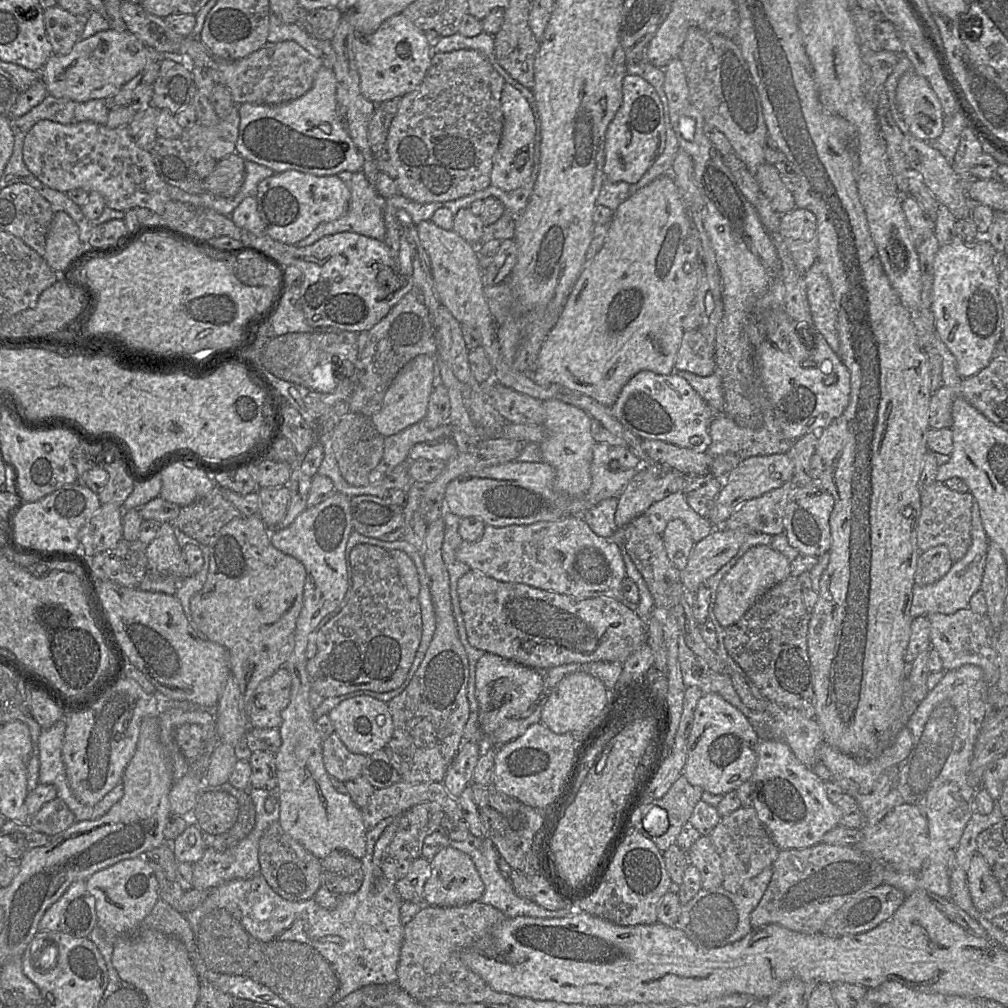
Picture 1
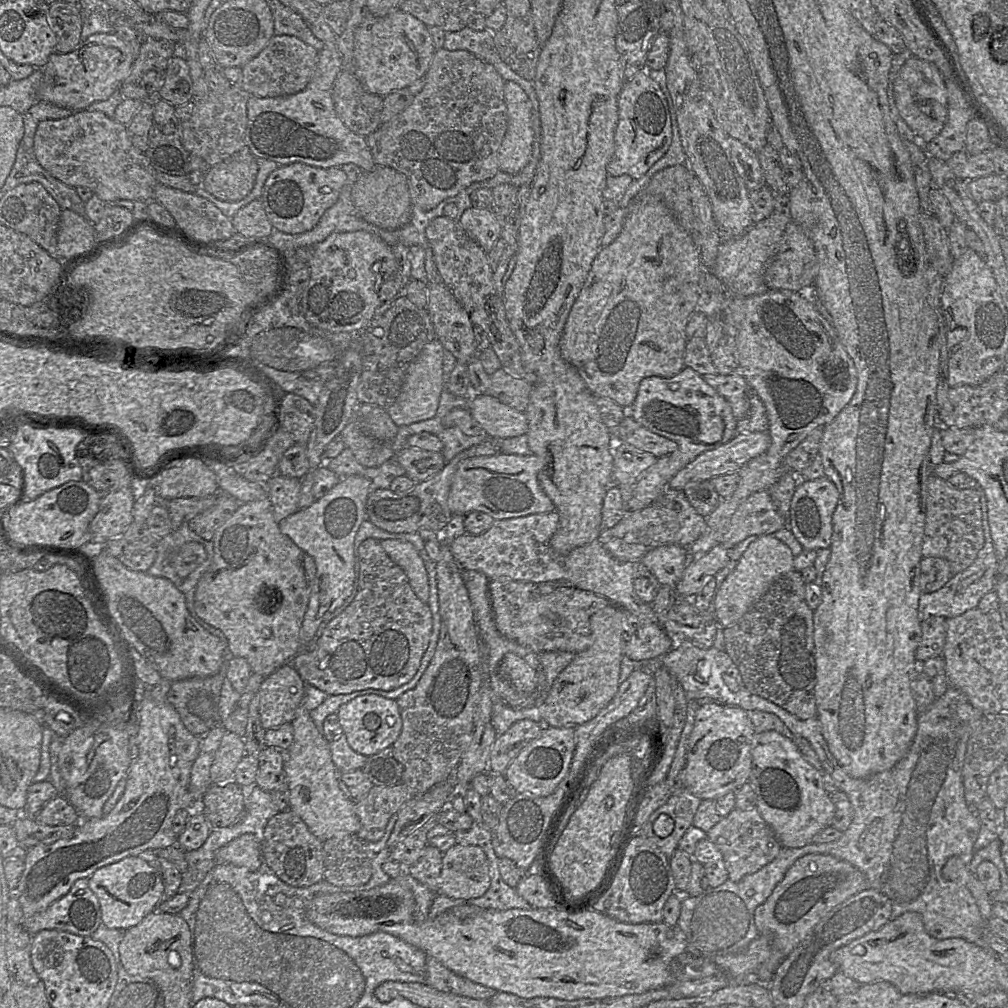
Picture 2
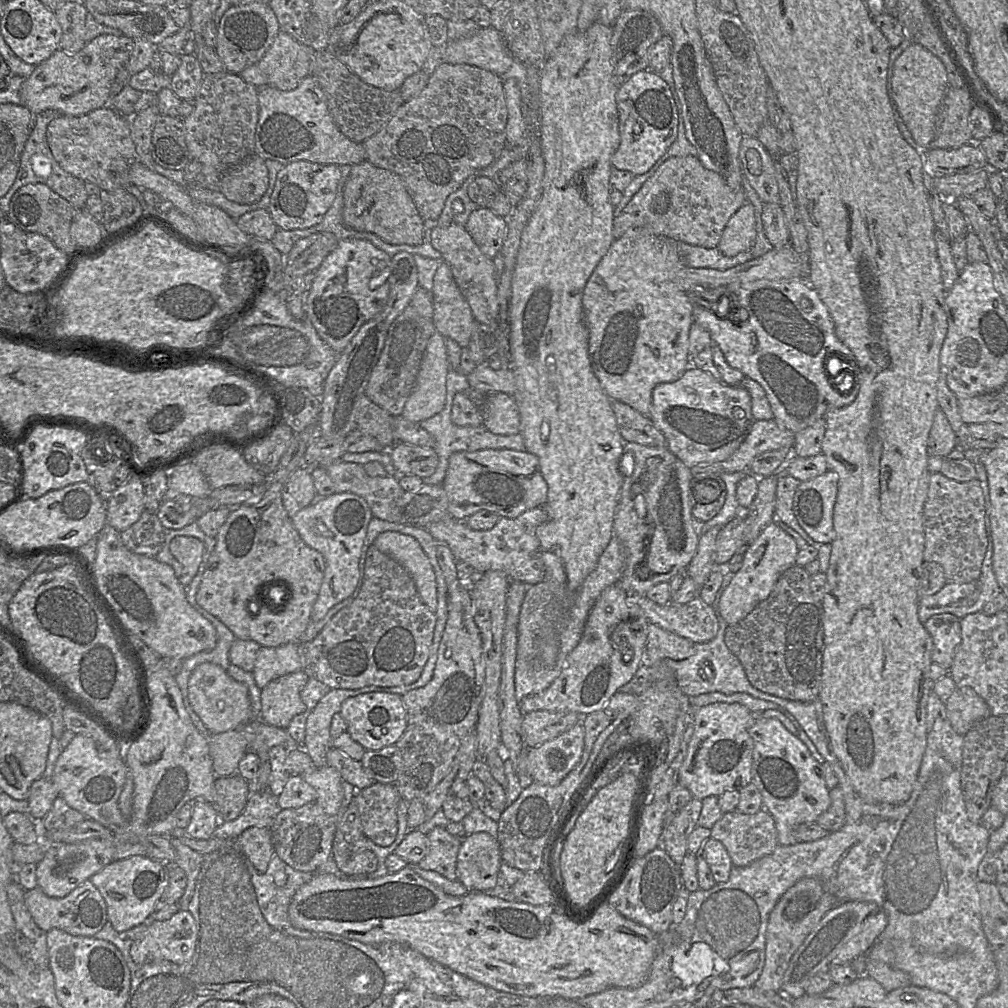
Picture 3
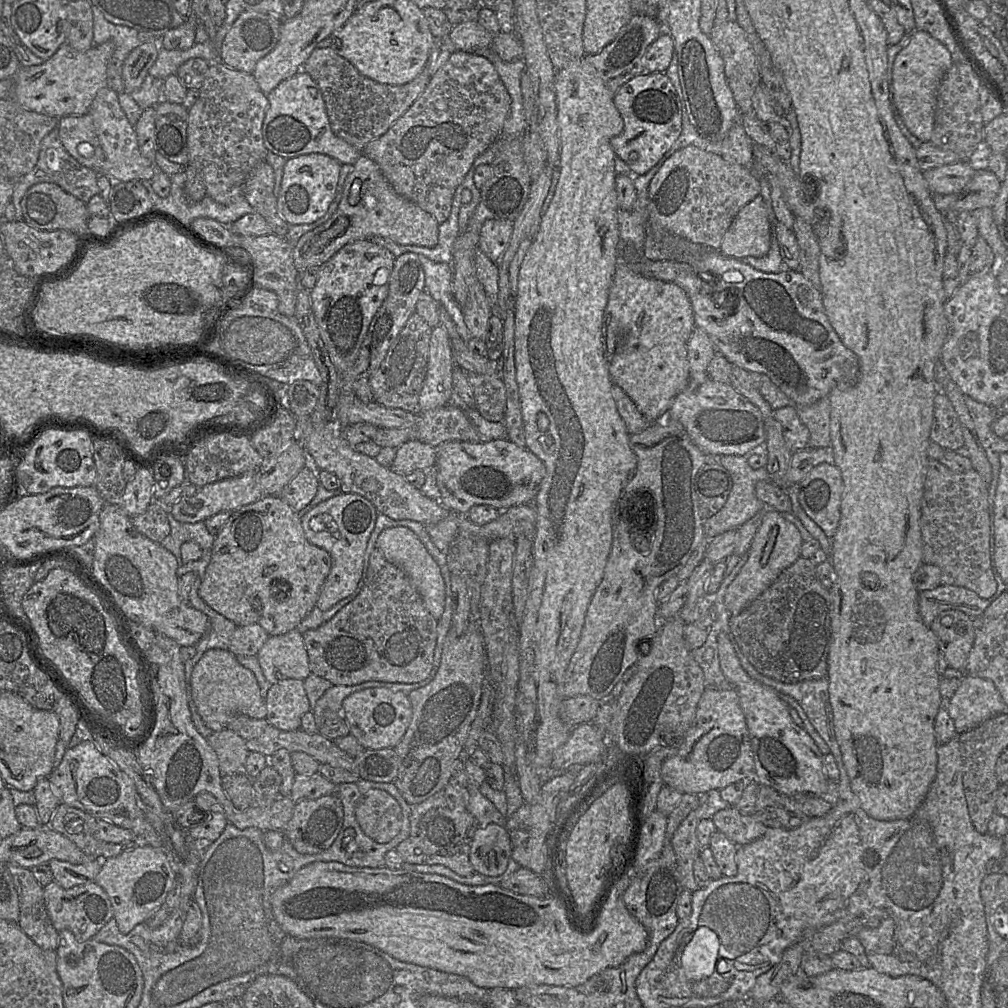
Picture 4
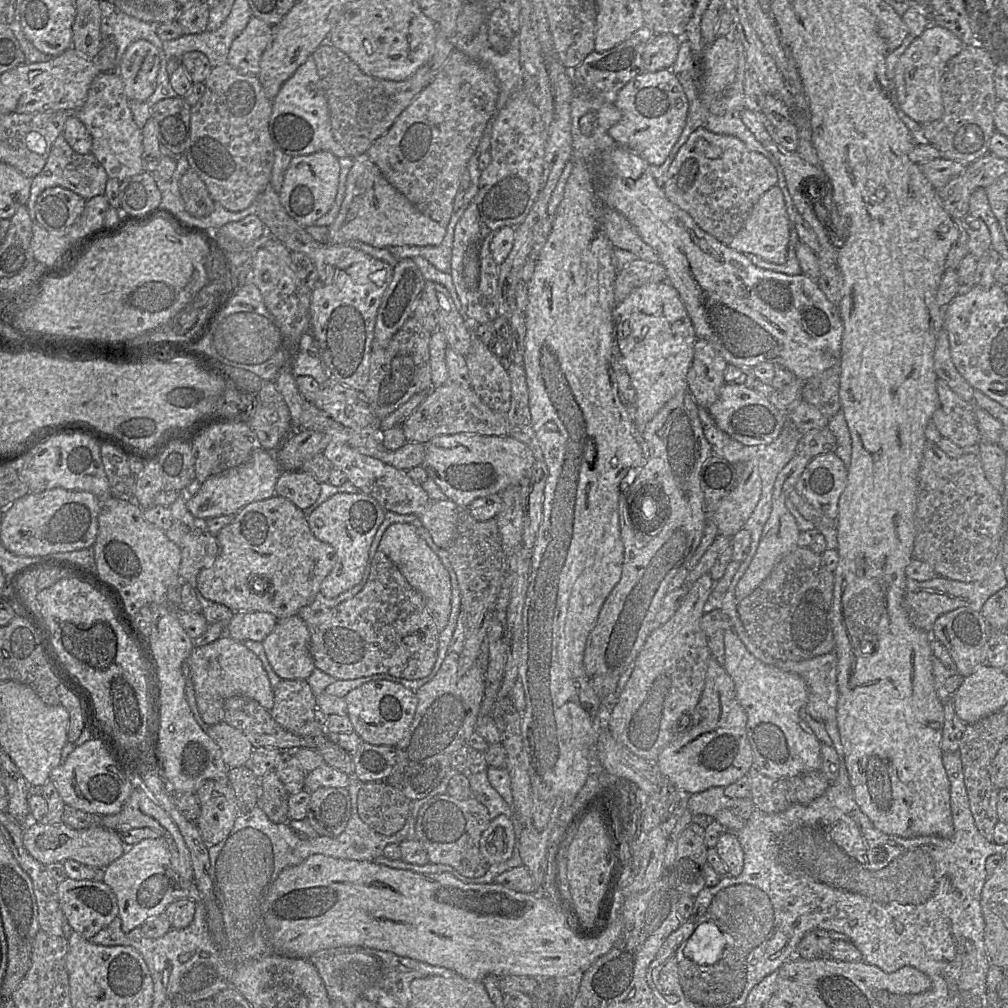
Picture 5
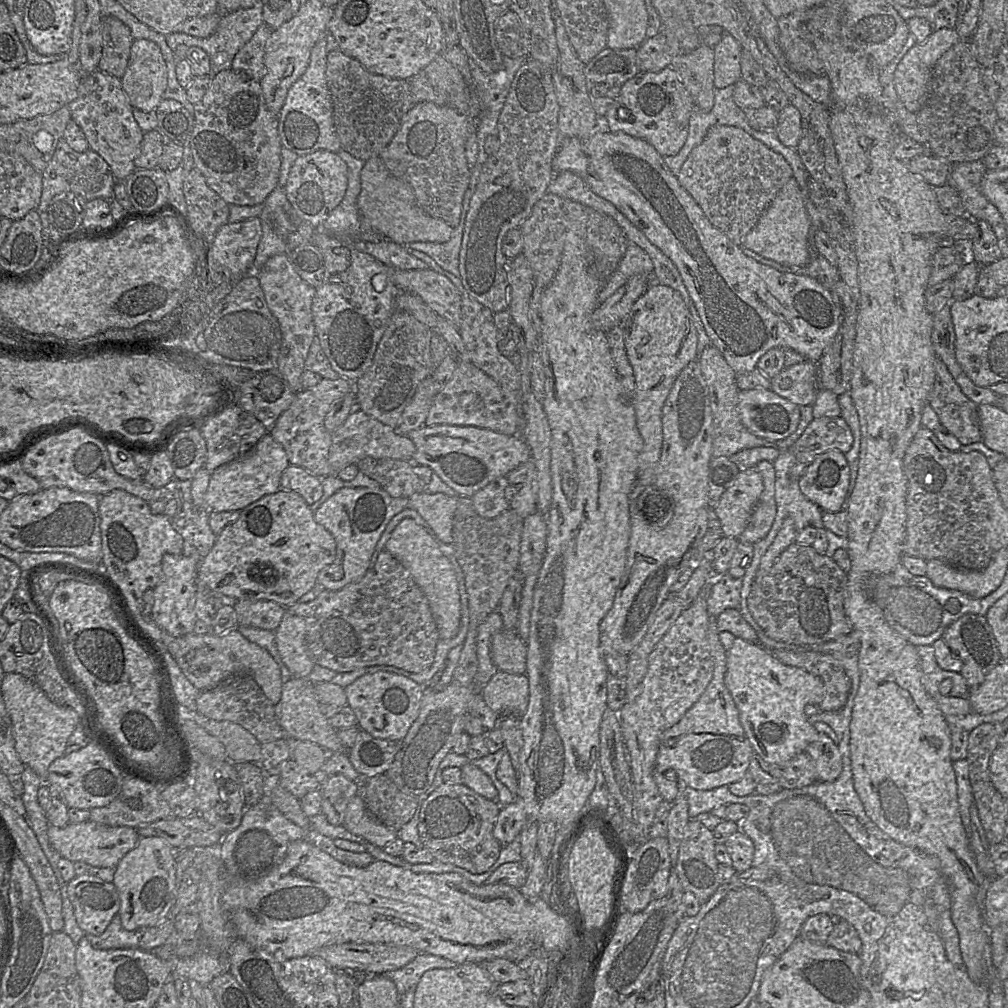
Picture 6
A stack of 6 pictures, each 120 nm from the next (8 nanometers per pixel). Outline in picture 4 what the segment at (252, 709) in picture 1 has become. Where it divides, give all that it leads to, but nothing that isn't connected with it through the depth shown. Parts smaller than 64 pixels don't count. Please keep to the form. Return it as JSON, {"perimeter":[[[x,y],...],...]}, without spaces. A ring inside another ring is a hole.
{"perimeter":[[[284,679],[272,684],[265,697],[265,704],[265,719],[284,731],[300,729],[302,716],[310,710],[301,679]]]}

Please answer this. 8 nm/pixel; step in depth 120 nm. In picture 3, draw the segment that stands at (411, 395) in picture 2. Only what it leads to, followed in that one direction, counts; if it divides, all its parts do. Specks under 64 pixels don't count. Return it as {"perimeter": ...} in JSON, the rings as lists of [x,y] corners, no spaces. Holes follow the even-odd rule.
{"perimeter":[[[435,331],[427,343],[416,384],[401,416],[420,423],[439,413],[445,405],[448,372],[445,337]]]}

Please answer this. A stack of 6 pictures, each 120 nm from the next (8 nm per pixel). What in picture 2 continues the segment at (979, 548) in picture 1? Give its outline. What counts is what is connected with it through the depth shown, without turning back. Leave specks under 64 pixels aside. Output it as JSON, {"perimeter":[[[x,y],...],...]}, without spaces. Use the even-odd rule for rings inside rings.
{"perimeter":[[[978,483],[977,485],[980,488],[977,493],[980,498],[982,510],[984,545],[978,552],[975,561],[964,571],[953,575],[941,589],[932,593],[921,593],[918,605],[918,618],[920,621],[924,621],[931,616],[941,616],[944,618],[959,616],[968,610],[977,608],[981,598],[995,589],[998,564],[991,533],[989,532],[987,498],[981,486]]]}

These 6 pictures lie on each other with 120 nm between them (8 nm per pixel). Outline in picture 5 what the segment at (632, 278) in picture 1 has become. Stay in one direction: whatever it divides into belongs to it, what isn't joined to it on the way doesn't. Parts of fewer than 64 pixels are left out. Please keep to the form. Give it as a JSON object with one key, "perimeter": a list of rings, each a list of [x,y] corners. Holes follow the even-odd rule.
{"perimeter":[[[668,282],[635,288],[613,310],[616,348],[636,392],[635,430],[644,461],[650,455],[642,437],[646,424],[681,391],[688,390],[687,375],[697,339],[691,319],[677,290]]]}

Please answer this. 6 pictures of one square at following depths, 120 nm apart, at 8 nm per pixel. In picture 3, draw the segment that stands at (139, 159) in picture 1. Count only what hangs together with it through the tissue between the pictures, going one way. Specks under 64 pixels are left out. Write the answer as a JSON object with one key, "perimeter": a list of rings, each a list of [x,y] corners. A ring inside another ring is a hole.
{"perimeter":[[[110,106],[97,108],[81,116],[61,114],[47,127],[46,137],[51,153],[60,167],[84,182],[97,185],[103,191],[115,191],[130,187],[129,170],[138,161],[138,154],[131,137],[131,117],[124,117]]]}

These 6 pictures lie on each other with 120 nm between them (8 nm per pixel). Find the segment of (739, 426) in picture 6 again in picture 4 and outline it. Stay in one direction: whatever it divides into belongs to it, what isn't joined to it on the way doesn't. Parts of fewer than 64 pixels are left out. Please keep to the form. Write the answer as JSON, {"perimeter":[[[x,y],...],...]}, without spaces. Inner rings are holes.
{"perimeter":[[[695,327],[688,341],[688,362],[690,369],[689,387],[697,388],[709,377],[707,368],[717,353],[713,342],[705,331]]]}

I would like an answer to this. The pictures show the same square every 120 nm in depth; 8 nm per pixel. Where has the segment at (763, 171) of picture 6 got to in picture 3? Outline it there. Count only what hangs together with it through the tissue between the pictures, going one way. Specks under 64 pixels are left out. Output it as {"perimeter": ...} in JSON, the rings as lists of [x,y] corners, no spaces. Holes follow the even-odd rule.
{"perimeter":[[[696,156],[670,157],[642,184],[619,214],[613,217],[615,239],[628,231],[646,231],[657,236],[705,248],[715,248],[730,217],[746,202],[743,189],[734,190],[716,172],[706,169]]]}

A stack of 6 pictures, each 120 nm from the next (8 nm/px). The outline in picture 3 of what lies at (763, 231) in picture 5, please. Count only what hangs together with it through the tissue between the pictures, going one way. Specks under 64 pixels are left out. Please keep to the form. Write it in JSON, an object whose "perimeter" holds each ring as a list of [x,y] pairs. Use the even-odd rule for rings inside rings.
{"perimeter":[[[745,202],[728,220],[718,243],[718,249],[726,256],[748,251],[757,236],[755,207]]]}

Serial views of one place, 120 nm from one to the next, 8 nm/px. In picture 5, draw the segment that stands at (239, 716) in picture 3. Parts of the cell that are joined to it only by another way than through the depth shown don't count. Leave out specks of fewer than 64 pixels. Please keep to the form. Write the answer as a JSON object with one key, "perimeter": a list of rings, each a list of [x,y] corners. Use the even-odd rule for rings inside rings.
{"perimeter":[[[226,633],[205,646],[194,647],[186,662],[190,668],[199,713],[209,726],[222,721],[224,702],[232,696],[245,696],[257,701],[268,711],[272,709],[274,705],[274,692],[261,660],[242,642],[232,639]]]}

